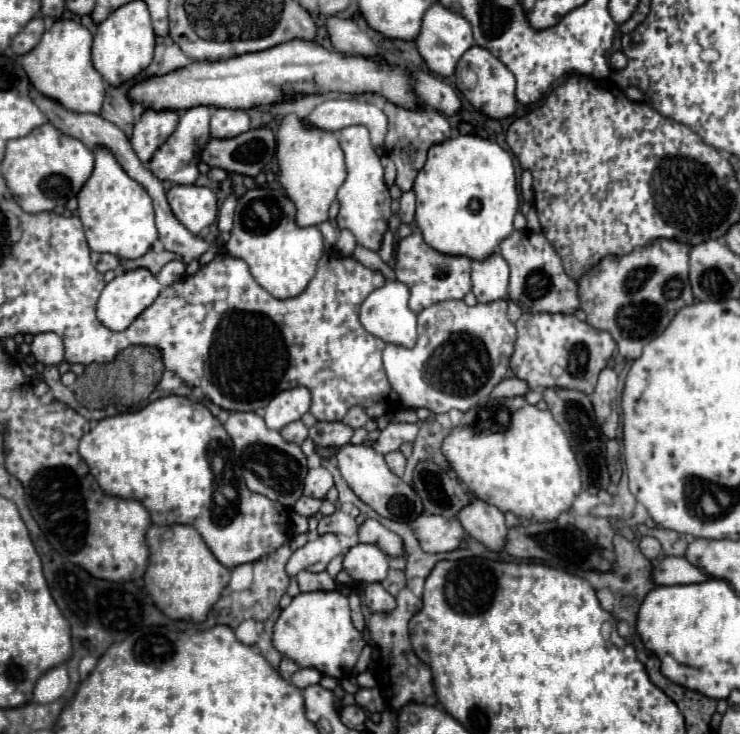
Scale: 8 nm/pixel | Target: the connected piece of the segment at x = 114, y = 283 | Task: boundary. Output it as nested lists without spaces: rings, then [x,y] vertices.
[[[136,268],[136,270],[124,272],[124,274],[116,276],[114,280],[110,280],[110,282],[104,286],[104,290],[102,290],[100,298],[98,298],[96,316],[98,316],[98,320],[100,320],[106,328],[110,328],[110,330],[126,330],[126,328],[132,324],[132,320],[134,320],[140,312],[144,312],[144,310],[158,298],[160,290],[162,290],[162,286],[160,286],[160,282],[156,280],[156,276],[154,276],[150,270],[146,270],[146,268]]]

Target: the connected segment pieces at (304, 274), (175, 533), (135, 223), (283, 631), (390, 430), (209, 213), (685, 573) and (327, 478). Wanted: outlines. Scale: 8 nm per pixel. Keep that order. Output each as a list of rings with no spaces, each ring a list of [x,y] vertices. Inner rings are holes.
[[[252,188],[238,198],[234,228],[226,248],[230,256],[242,258],[250,266],[256,282],[274,298],[292,298],[312,280],[318,260],[324,254],[324,238],[316,226],[296,226],[296,208],[282,190]],[[272,210],[276,210],[276,216]]]
[[[150,526],[148,534],[150,564],[144,574],[144,586],[154,604],[172,620],[204,622],[210,608],[218,602],[222,590],[228,586],[228,568],[222,566],[216,556],[206,548],[202,536],[190,526]]]
[[[98,148],[94,156],[94,172],[78,192],[78,218],[82,220],[88,246],[94,252],[108,252],[118,258],[140,258],[158,238],[152,200],[146,190],[122,170],[108,148]]]
[[[302,592],[280,612],[274,624],[274,646],[282,656],[292,658],[300,668],[316,668],[324,676],[350,676],[364,648],[364,636],[350,620],[348,596],[334,592]]]
[[[390,422],[382,432],[380,438],[374,442],[374,450],[380,454],[388,454],[400,448],[400,444],[404,442],[412,442],[418,434],[418,426],[416,424],[408,424],[408,422]]]
[[[174,184],[168,190],[168,204],[174,216],[192,232],[198,234],[202,228],[210,226],[216,220],[216,196],[210,188],[204,186],[182,186]]]
[[[664,556],[658,564],[654,564],[654,584],[694,584],[694,582],[704,582],[708,576],[700,572],[696,566],[692,566],[686,558],[676,558],[676,556]]]
[[[324,466],[312,468],[312,470],[308,470],[308,476],[304,480],[304,496],[312,496],[312,498],[322,500],[332,486],[334,486],[332,474]]]

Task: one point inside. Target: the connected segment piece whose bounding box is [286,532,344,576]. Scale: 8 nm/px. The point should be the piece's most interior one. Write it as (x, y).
(314, 556)

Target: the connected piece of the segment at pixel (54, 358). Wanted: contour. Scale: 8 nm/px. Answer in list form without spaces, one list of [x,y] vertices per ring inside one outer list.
[[[54,332],[36,334],[30,348],[32,348],[34,358],[38,362],[42,362],[44,366],[58,366],[64,360],[62,338],[58,334],[54,334]]]

